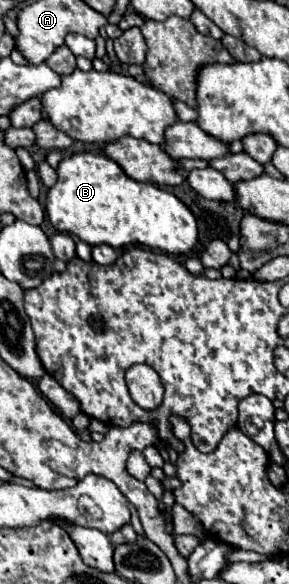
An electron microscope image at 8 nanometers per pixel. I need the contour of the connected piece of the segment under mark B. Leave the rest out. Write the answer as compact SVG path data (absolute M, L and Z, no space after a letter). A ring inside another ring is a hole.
M96 152L72 154L60 162L58 182L46 196L46 216L56 230L76 234L90 246L140 244L166 254L184 254L198 240L196 218L174 194L132 180L112 158Z

